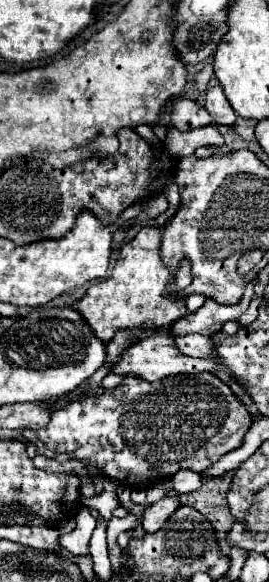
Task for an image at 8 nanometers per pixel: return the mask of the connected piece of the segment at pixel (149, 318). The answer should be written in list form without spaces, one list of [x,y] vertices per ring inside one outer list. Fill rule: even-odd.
[[[145,226],[139,234],[121,248],[115,268],[111,270],[111,278],[93,284],[87,294],[73,302],[83,320],[93,328],[99,340],[111,342],[117,330],[139,330],[139,328],[163,328],[173,324],[175,320],[189,314],[185,300],[167,300],[165,298],[165,284],[171,280],[171,272],[165,268],[159,248],[161,248],[161,228]]]

